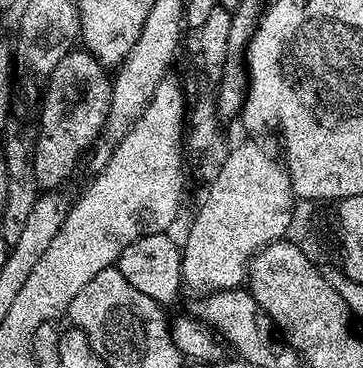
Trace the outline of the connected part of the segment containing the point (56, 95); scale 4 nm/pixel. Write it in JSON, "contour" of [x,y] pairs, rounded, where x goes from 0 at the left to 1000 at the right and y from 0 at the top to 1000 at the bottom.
{"contour":[[[196,136],[165,158],[110,261],[110,304],[127,313],[127,348],[102,340],[99,364],[113,370],[116,391],[94,386],[94,459],[107,514],[160,516],[149,511],[165,508],[212,462],[226,421],[231,435],[262,399],[298,321],[306,236],[309,207],[295,177],[275,171],[251,141]]]}

